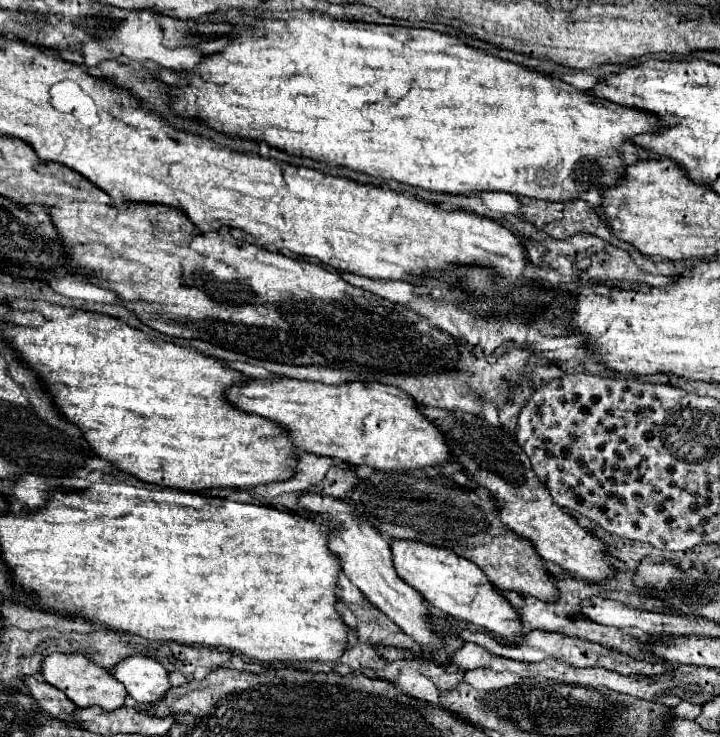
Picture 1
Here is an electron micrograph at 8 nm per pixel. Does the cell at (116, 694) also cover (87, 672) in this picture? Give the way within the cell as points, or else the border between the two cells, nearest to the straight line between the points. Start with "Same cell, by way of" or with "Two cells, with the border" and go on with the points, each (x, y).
Same cell, by way of (94, 681)

